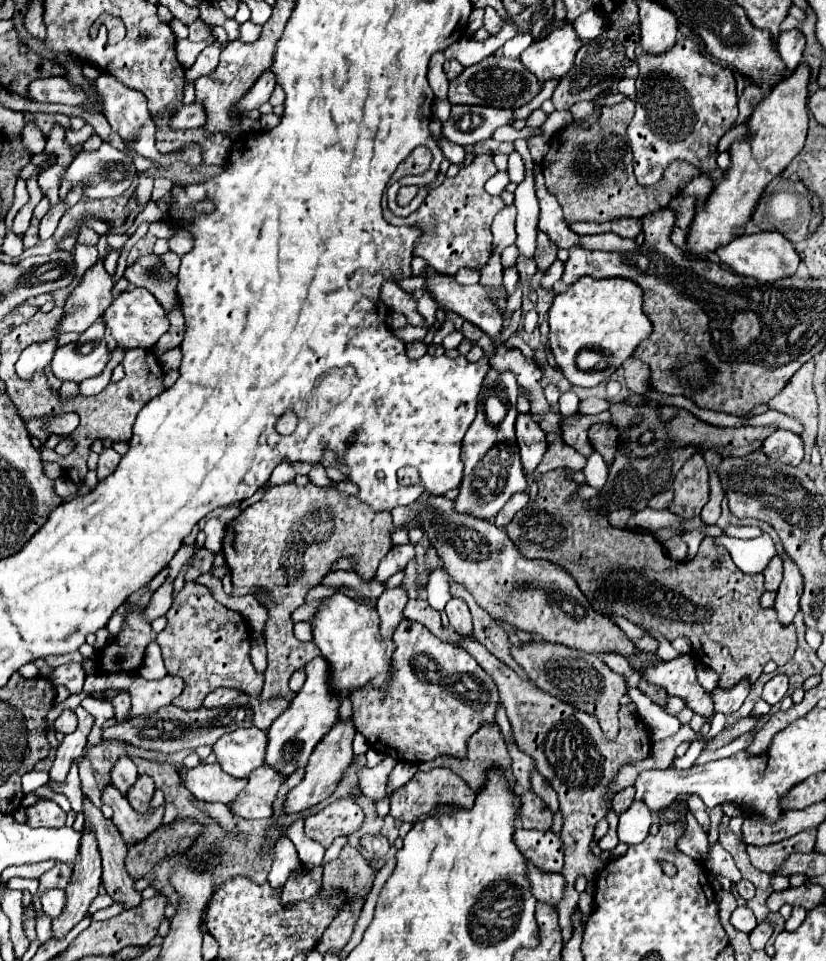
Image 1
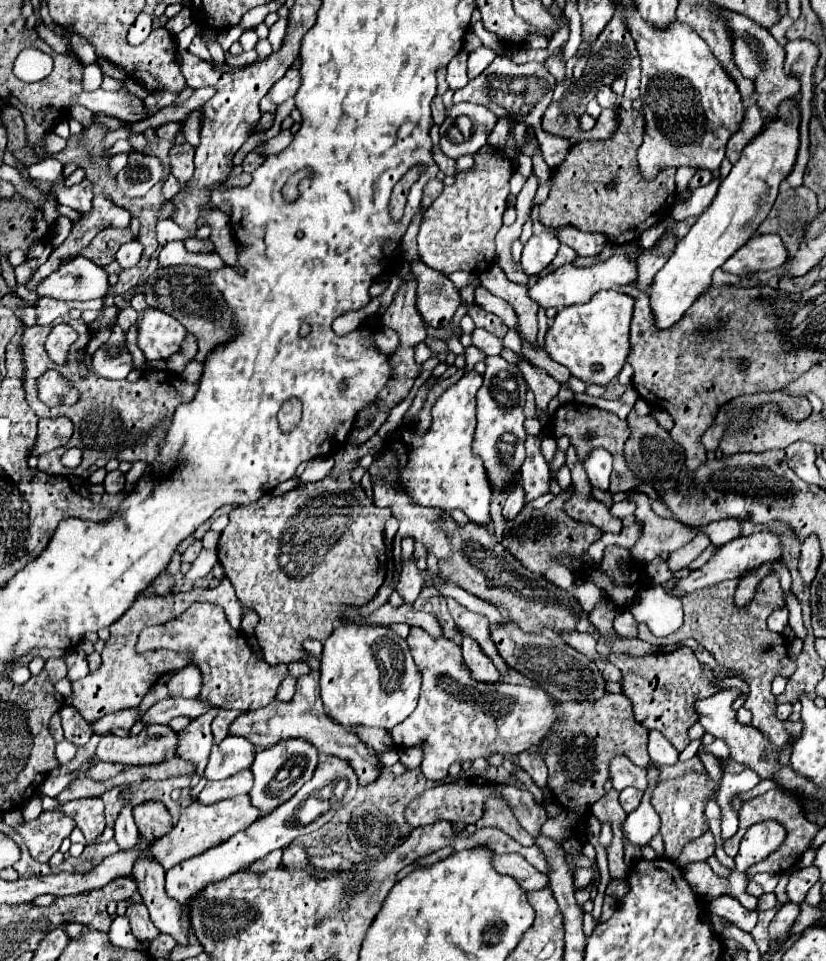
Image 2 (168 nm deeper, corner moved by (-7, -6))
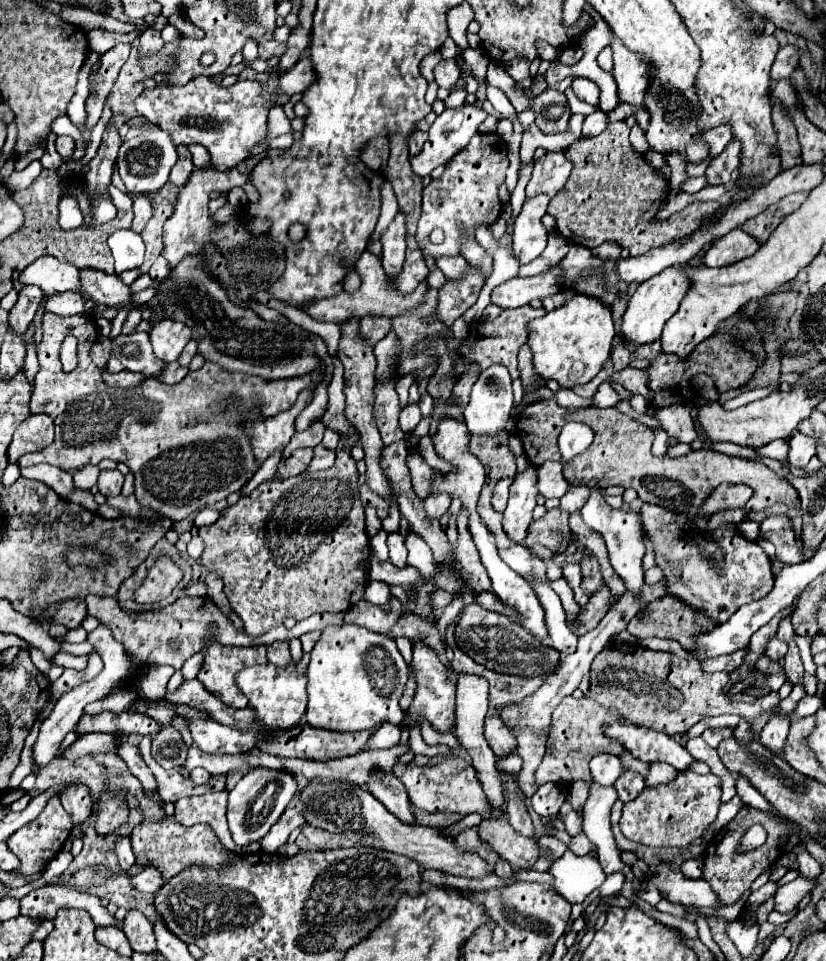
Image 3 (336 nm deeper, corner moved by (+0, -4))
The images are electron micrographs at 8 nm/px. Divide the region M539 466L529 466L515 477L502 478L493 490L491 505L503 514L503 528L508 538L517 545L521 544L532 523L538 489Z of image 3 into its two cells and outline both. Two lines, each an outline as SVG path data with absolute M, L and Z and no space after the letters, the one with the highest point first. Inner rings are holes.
M529 466L525 471L516 473L511 480L509 498L503 514L503 528L508 538L517 545L521 544L532 523L538 489L539 466Z
M506 477L497 482L498 483L493 490L491 505L495 511L504 514L504 510L506 510L508 504L511 479Z

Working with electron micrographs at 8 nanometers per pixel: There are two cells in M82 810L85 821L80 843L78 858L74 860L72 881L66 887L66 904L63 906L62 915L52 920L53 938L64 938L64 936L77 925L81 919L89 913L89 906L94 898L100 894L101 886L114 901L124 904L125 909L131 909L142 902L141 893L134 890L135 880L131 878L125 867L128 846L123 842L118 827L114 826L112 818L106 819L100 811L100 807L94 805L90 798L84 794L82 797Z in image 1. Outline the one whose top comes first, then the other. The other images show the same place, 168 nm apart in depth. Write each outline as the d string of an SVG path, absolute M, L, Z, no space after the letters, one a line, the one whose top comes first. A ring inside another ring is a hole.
M84 794L82 797L82 810L85 821L83 832L90 832L90 835L94 836L95 841L98 846L98 851L100 852L101 862L102 862L102 875L101 875L101 886L104 887L106 893L112 897L114 901L121 902L124 904L125 909L131 909L142 902L141 893L134 890L135 880L131 878L125 867L125 860L127 857L128 846L126 842L123 842L122 835L119 834L118 827L114 826L114 821L112 818L106 819L100 811L100 807L94 805L90 798Z
M83 832L78 858L73 864L72 881L66 887L62 915L52 920L53 938L64 936L89 913L89 906L100 894L102 862L94 836Z

